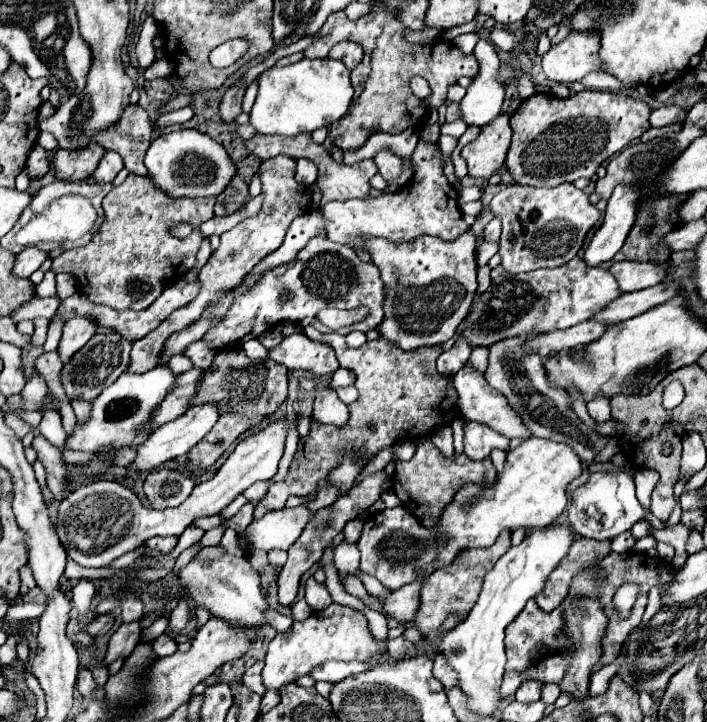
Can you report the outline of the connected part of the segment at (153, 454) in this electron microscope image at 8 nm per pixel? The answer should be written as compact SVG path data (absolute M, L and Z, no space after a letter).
M206 402L206 404L200 404L200 406L188 408L186 414L178 416L176 420L160 426L156 432L150 434L150 438L136 450L138 456L136 456L136 462L130 468L132 470L138 470L138 472L144 472L144 470L152 470L152 468L160 466L166 460L172 460L172 458L178 458L178 456L188 454L212 430L212 426L216 424L218 418L220 418L218 406L212 404L212 402Z

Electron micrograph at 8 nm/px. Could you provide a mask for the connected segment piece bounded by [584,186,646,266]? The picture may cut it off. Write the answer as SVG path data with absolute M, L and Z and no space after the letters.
M618 186L612 192L604 212L604 220L594 232L588 248L584 250L586 266L600 266L602 262L614 258L634 224L636 206L644 196L644 190L634 190L628 186Z

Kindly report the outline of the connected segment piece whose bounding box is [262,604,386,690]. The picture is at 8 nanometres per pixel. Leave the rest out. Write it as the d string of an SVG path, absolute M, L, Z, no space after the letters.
M330 604L322 612L314 612L302 622L294 622L288 632L278 632L268 646L266 666L262 670L262 682L266 690L280 690L282 686L296 682L300 676L312 672L312 668L328 660L372 660L386 650L386 640L376 640L370 634L368 620L354 608Z

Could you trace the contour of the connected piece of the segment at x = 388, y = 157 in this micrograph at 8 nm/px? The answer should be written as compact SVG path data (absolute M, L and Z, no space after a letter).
M378 152L374 162L376 162L376 166L378 166L378 170L386 182L396 180L404 172L404 160L394 156L392 152Z

